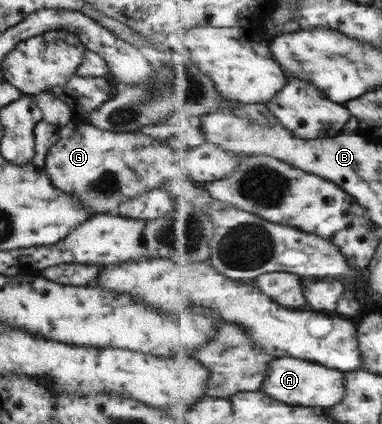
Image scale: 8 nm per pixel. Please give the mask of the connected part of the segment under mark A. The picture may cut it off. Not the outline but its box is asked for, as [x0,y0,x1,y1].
[262,357,347,408]

